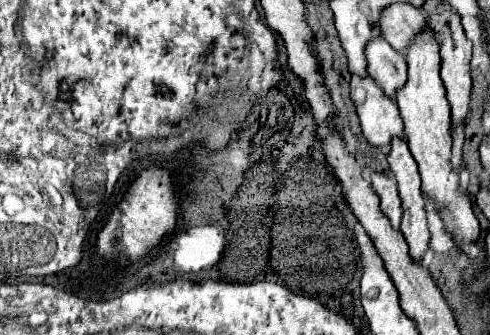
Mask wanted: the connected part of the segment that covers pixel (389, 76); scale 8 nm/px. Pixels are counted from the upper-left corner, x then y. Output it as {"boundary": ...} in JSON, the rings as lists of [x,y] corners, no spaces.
{"boundary":[[[372,38],[364,48],[368,62],[368,74],[382,86],[382,90],[394,98],[394,92],[406,82],[406,60],[386,40]]]}

